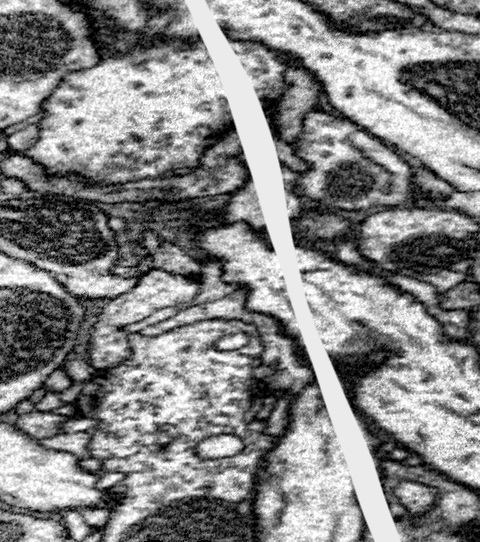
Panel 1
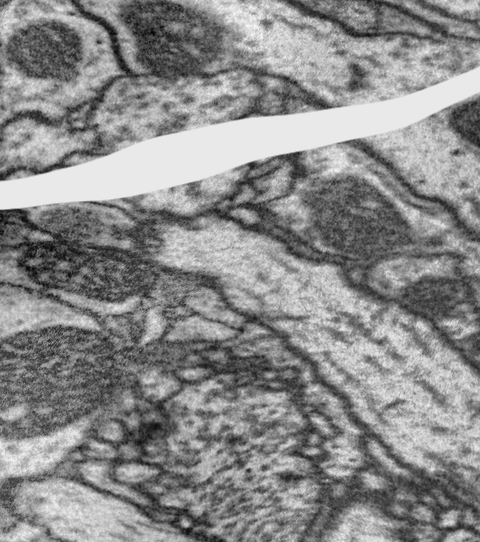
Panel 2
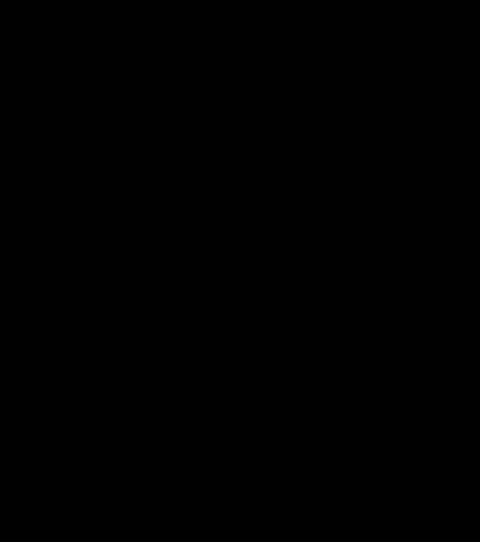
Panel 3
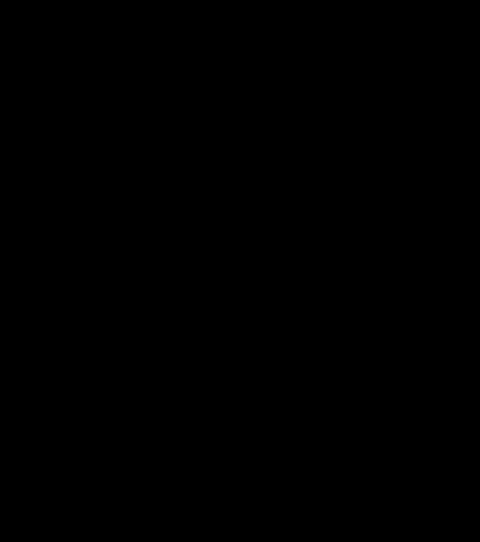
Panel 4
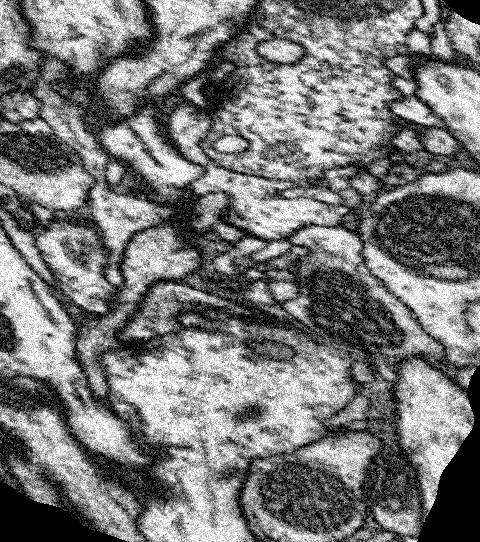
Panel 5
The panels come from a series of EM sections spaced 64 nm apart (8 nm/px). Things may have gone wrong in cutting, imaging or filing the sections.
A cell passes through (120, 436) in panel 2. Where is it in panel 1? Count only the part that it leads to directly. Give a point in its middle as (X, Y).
(58, 383)

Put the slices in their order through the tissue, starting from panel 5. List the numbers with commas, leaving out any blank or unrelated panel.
5, 1, 2

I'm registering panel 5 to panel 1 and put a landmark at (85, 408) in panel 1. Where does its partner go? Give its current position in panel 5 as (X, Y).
(392, 134)

